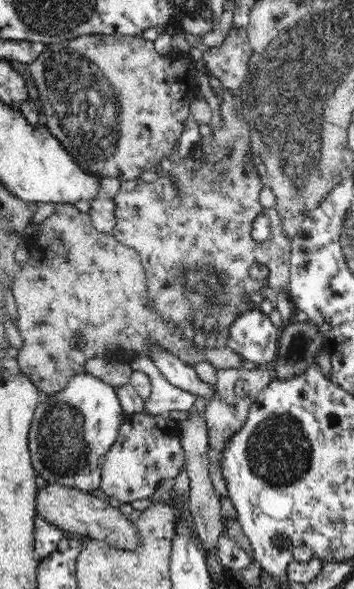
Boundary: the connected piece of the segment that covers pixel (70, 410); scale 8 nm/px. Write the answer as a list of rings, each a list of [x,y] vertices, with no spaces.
[[[85,372],[40,404],[32,418],[28,448],[36,474],[47,483],[88,492],[97,490],[106,452],[117,441],[125,412],[115,387]]]

